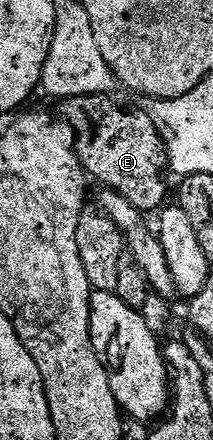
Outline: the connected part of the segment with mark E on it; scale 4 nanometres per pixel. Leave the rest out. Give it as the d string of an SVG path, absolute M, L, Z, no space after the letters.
M88 94L66 98L60 103L75 143L77 158L90 179L123 196L139 211L160 211L166 205L165 178L167 155L165 142L144 109L120 106L108 94Z

